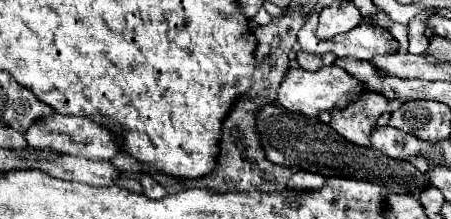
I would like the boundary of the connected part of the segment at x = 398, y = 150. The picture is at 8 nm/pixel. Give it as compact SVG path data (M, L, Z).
M389 126L377 128L371 134L371 144L373 148L381 150L389 158L411 162L423 174L427 174L427 170L433 166L433 160L435 160L435 150L431 142L419 140L407 132L401 132Z

